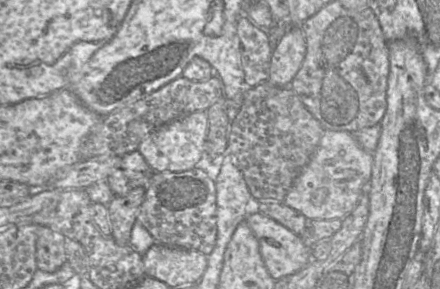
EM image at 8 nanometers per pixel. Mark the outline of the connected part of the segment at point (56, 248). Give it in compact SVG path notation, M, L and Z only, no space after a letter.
M39 226L36 240L37 269L55 272L66 262L65 239L61 233Z

